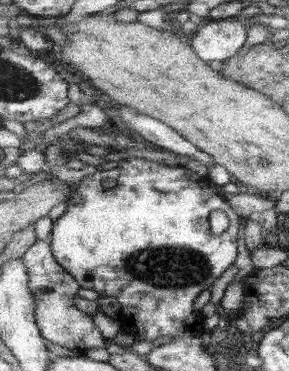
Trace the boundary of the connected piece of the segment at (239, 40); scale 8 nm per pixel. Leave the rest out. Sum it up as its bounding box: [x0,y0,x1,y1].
[191,18,248,62]

